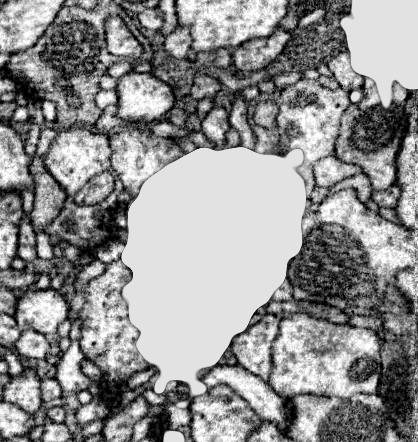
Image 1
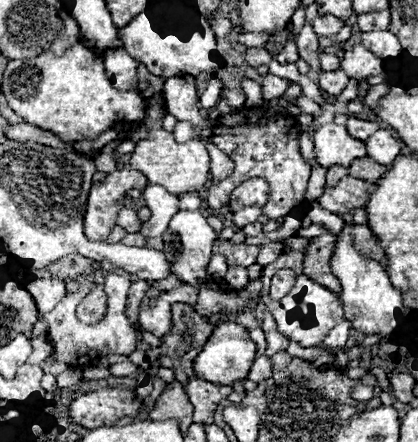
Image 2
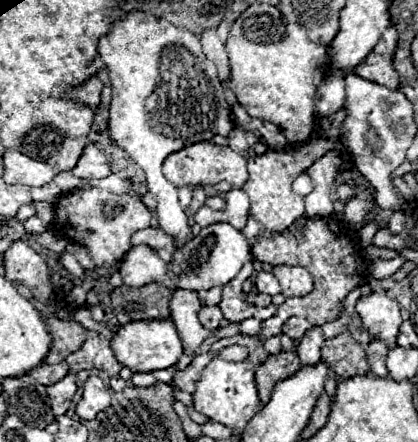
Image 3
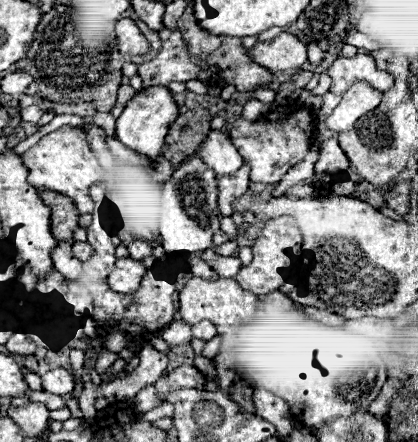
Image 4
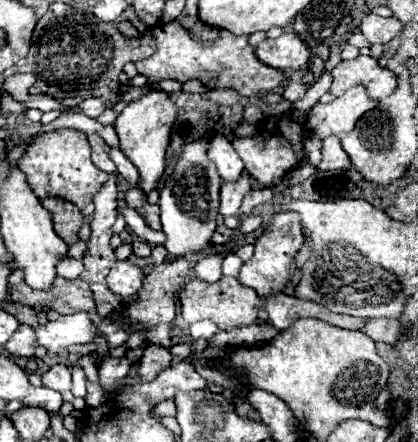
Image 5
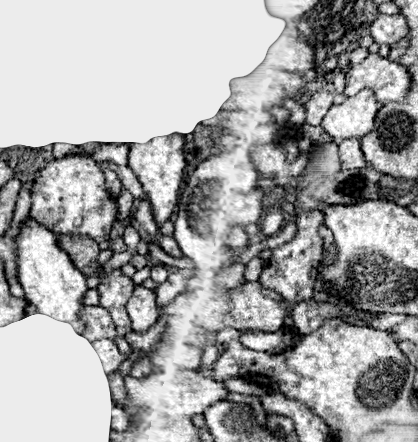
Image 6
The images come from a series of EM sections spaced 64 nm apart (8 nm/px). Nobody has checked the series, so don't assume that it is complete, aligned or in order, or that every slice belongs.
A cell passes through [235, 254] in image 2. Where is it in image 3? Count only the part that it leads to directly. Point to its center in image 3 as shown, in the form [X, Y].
[233, 304]

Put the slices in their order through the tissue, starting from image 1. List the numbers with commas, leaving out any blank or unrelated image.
1, 2, 3, 4, 5, 6

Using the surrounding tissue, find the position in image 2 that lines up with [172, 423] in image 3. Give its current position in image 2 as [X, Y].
[305, 373]

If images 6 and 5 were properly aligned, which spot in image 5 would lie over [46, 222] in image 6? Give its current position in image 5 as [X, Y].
[33, 191]

